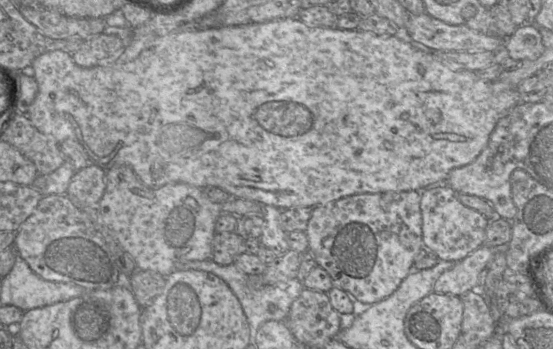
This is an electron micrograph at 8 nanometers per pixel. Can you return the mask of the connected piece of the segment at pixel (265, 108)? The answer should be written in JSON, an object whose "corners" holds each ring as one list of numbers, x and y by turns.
{"corners":[[297,17,131,38,115,60,92,68,78,66,70,53,49,49,35,58,30,66,30,72,38,84,38,92,28,108,27,117,40,132,59,144,66,140,80,144,90,165,105,170,120,165,130,166,138,178,152,189,180,182,200,189,219,187,232,198,246,199,281,210,315,207,349,195,416,190,445,181,453,168,475,160,487,145,497,122,520,103,516,87,499,81,483,80,472,70,452,69,440,62,432,52,416,47,401,32,399,35,377,35,360,29,309,26]]}

